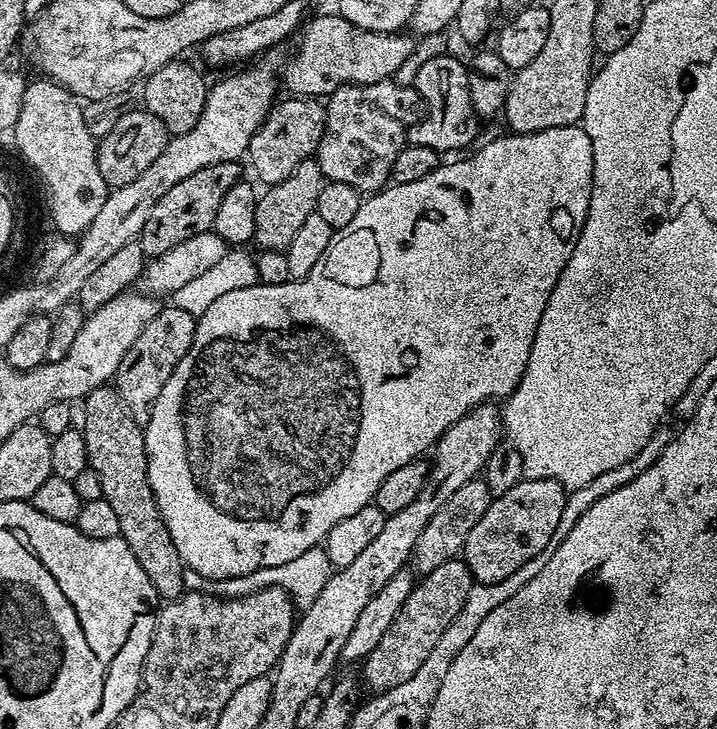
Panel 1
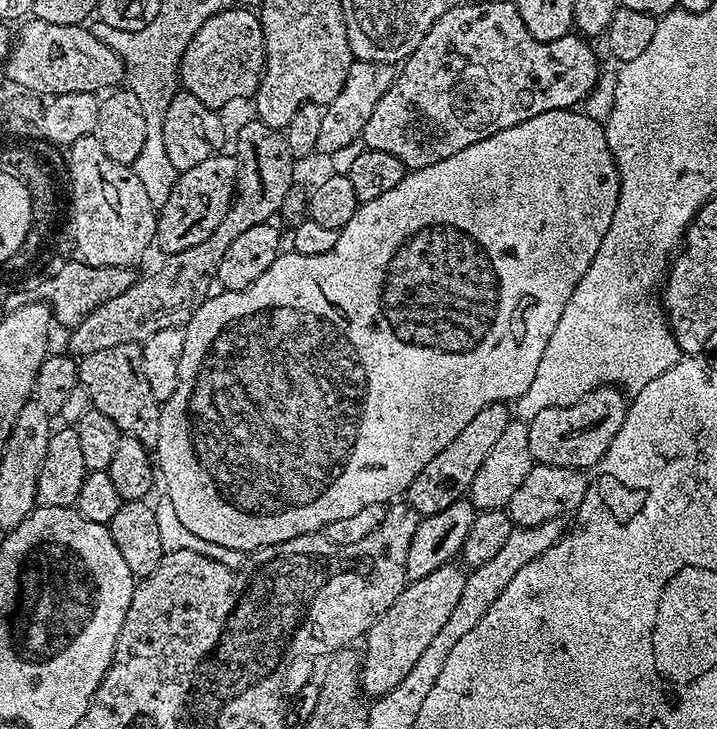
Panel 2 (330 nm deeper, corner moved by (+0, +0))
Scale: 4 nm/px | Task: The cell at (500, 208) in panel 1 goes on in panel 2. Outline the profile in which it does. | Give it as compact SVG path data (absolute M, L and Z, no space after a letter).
M571 108L546 110L542 114L534 114L534 118L526 122L518 122L518 126L498 130L498 134L490 134L490 138L482 138L474 142L474 146L466 146L466 150L458 150L458 154L450 154L450 158L442 158L442 162L434 162L425 168L409 171L402 178L402 182L394 186L394 190L379 195L373 201L361 203L357 207L354 218L350 218L350 222L346 222L346 226L340 229L340 237L338 242L334 242L334 250L317 256L303 256L291 250L285 251L277 256L270 270L266 270L266 274L262 274L258 282L246 286L240 292L224 290L219 293L221 296L209 295L184 328L182 362L178 370L180 381L170 399L163 401L160 410L158 442L154 449L159 475L160 472L164 475L164 484L168 487L165 488L166 494L170 502L174 502L174 510L178 513L182 526L186 526L186 530L190 530L193 534L198 534L198 538L206 538L206 542L218 542L218 546L230 546L234 550L252 554L252 551L255 553L257 550L262 550L267 544L286 542L290 538L304 536L308 532L319 533L327 529L330 522L355 514L357 510L362 510L362 506L387 505L403 497L408 491L410 482L418 478L418 470L422 470L422 466L426 466L426 462L430 462L430 458L434 458L434 454L438 454L438 450L442 450L446 442L454 442L454 438L458 438L458 434L466 430L466 426L474 418L474 414L478 414L478 410L482 410L488 404L515 402L522 394L526 394L526 390L530 390L530 382L534 382L534 374L538 374L538 362L542 362L542 350L546 350L546 342L550 342L550 334L554 334L554 326L558 326L558 318L562 318L562 310L566 302L570 302L570 294L574 294L574 286L578 286L582 274L586 274L590 262L594 262L594 254L598 254L598 246L602 246L602 238L606 230L610 230L610 218L614 218L619 189L620 175L612 157L612 151L608 148L601 121L591 120L590 117L583 116L580 110Z

